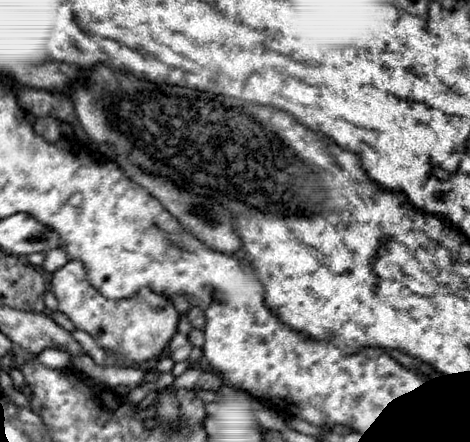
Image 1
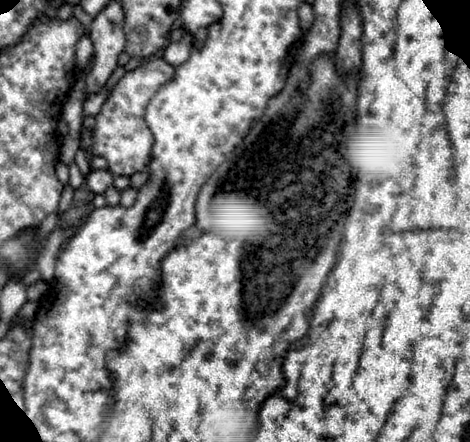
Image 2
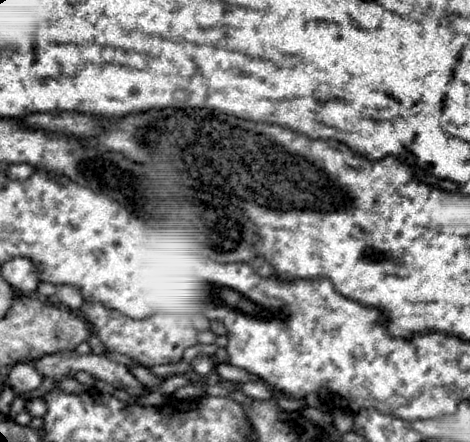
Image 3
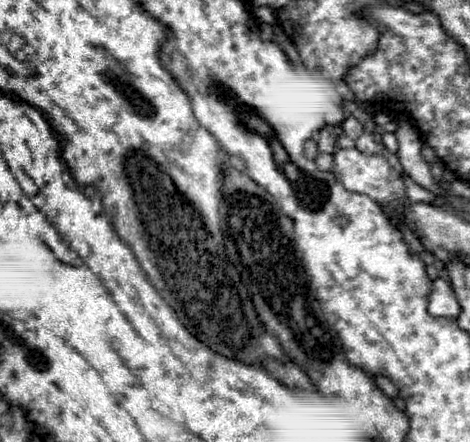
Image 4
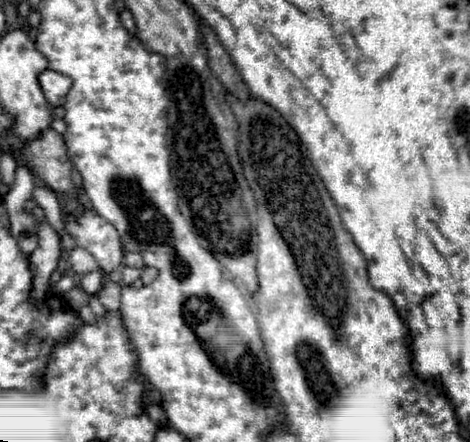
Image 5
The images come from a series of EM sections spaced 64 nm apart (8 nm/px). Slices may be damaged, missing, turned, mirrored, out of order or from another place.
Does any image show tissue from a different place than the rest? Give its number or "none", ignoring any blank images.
none

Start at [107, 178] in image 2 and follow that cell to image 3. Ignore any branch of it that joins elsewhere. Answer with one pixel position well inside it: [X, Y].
[202, 365]

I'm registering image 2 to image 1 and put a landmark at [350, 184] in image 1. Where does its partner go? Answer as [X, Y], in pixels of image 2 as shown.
[278, 329]

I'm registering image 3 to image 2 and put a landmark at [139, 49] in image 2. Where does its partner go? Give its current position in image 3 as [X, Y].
[72, 332]

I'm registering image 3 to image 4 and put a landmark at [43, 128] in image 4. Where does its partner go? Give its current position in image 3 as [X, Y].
[448, 178]

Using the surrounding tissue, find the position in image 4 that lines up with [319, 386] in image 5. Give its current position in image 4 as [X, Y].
[125, 87]

